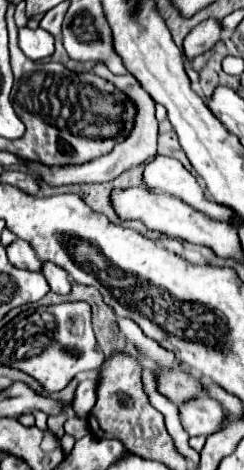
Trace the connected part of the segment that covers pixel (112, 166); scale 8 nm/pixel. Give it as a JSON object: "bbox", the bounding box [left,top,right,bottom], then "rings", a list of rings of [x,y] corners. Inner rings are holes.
{"bbox":[24,70,158,186],"rings":[[[102,70],[102,76],[100,78],[106,78],[108,82],[112,82],[120,92],[124,92],[136,106],[136,116],[134,116],[134,126],[128,134],[128,138],[120,144],[116,144],[112,148],[112,152],[108,152],[106,156],[100,156],[100,158],[94,158],[90,162],[84,162],[84,164],[78,164],[78,166],[48,166],[48,164],[42,164],[42,162],[32,162],[32,160],[26,160],[24,166],[28,170],[32,170],[34,174],[38,174],[46,184],[50,186],[64,186],[64,184],[96,184],[96,182],[110,182],[114,180],[118,174],[150,160],[156,156],[156,136],[158,136],[158,122],[156,122],[156,116],[154,116],[154,100],[150,94],[146,94],[146,90],[142,88],[142,84],[128,72],[124,76],[116,76],[112,72],[104,72]]]}

